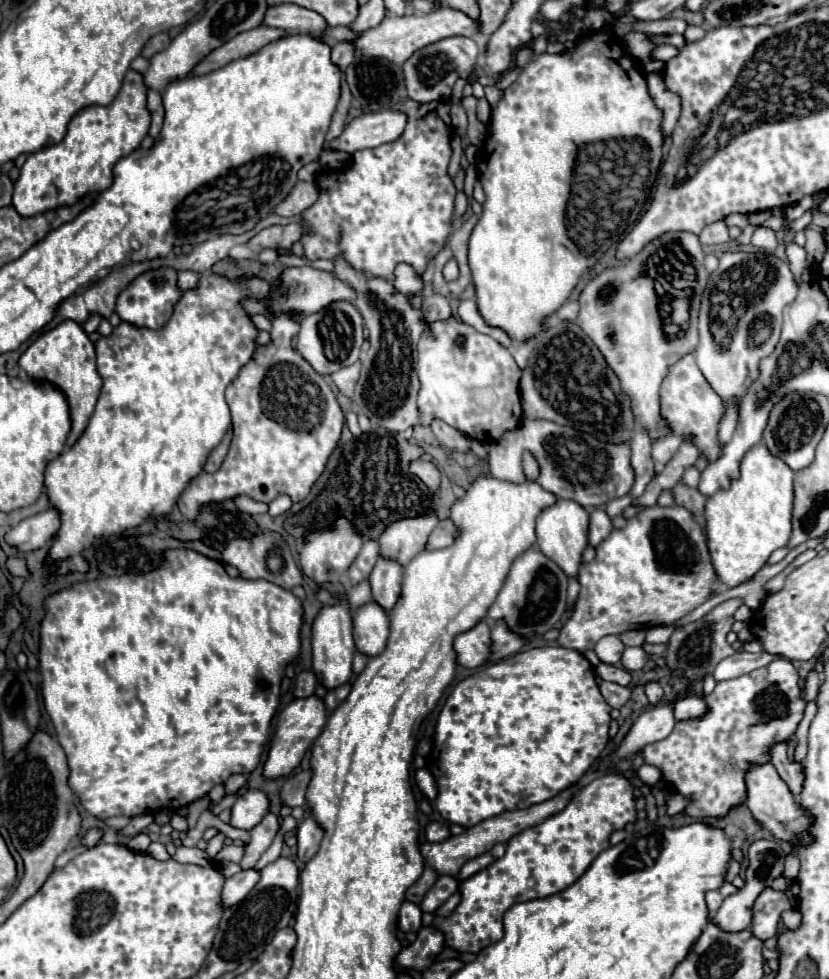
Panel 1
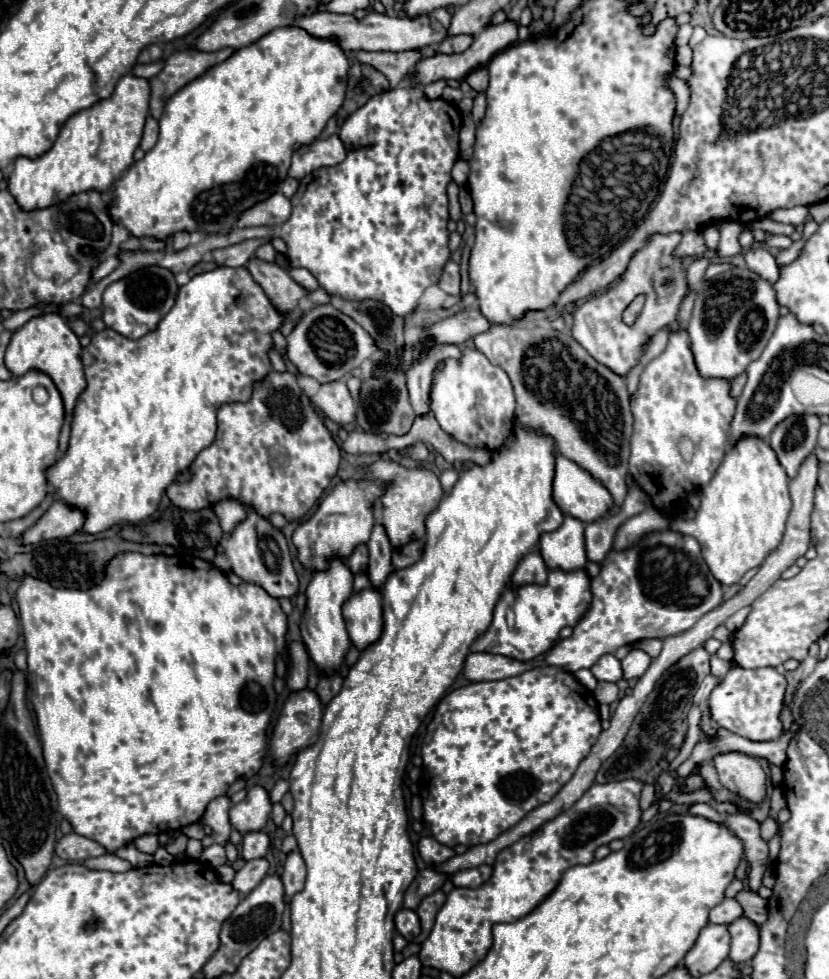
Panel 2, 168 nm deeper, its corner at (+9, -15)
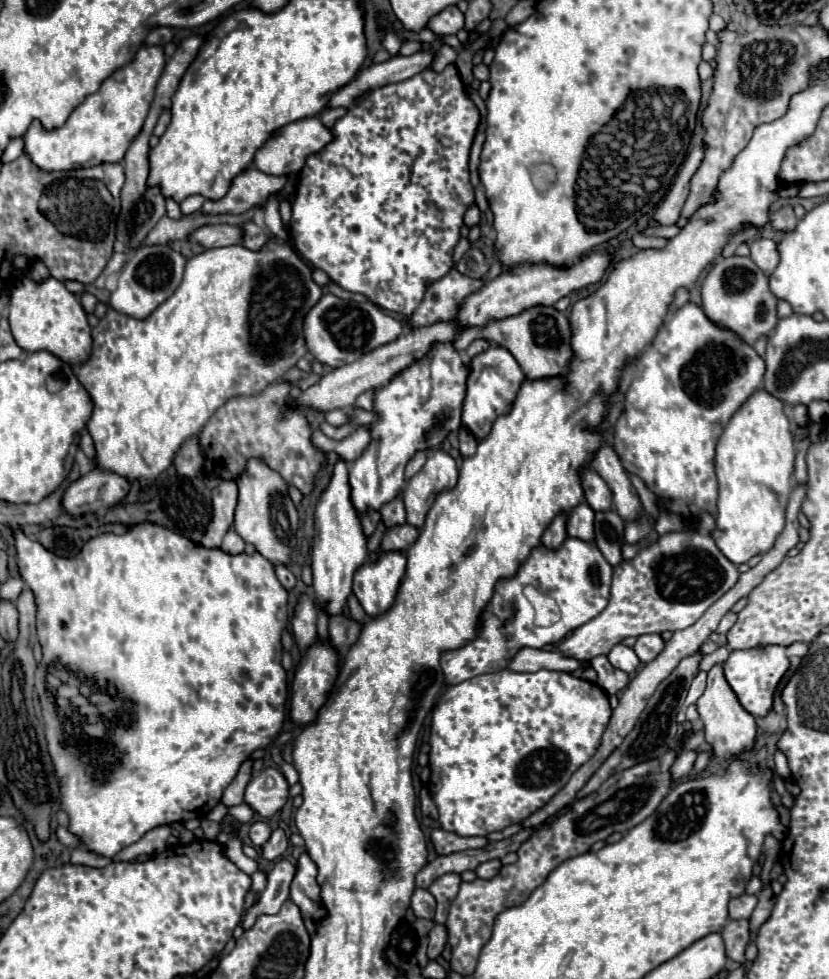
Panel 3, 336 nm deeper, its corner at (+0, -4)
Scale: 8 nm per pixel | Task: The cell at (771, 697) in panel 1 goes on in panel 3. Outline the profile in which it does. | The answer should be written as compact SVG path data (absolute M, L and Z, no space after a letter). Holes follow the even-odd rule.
M767 645L761 649L735 649L729 653L729 659L723 665L725 677L731 689L737 693L741 705L755 717L767 715L773 705L773 693L789 669L789 659L785 655L785 647L781 645Z

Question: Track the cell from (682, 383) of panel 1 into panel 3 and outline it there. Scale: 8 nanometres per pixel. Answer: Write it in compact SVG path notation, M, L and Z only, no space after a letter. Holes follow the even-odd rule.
M685 303L659 329L655 341L633 363L633 379L625 393L621 417L613 429L613 449L623 467L641 477L665 511L677 513L685 519L695 519L699 513L717 513L717 477L715 477L715 445L723 427L733 413L763 385L765 361L753 345L737 337L731 329L713 323L703 307Z

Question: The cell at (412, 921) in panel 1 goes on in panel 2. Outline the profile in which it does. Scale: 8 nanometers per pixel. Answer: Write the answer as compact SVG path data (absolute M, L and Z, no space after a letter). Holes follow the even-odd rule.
M402 908L396 918L394 918L394 924L396 924L396 930L406 938L406 940L412 940L420 934L420 922L418 922L418 916L414 910L406 910Z

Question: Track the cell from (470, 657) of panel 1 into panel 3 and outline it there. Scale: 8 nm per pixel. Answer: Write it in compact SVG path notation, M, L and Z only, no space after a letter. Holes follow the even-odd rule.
M521 649L509 663L509 669L513 671L539 671L539 669L553 669L553 671L565 671L573 673L579 669L583 661L577 661L575 657L565 657L559 651L545 651L545 649Z

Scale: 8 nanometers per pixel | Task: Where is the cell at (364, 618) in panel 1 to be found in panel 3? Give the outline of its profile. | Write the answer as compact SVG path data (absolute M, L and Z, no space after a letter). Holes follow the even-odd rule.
M381 551L377 559L369 559L357 569L353 593L361 601L367 615L385 613L385 609L393 605L401 577L405 577L403 551Z

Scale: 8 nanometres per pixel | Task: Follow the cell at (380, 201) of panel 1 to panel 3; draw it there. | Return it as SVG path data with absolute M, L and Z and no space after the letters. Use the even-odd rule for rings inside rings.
M447 65L441 73L425 69L401 83L391 83L391 85L371 91L363 103L347 109L347 113L341 119L337 119L335 127L331 129L333 141L329 145L325 145L325 149L321 149L319 153L309 155L305 161L305 167L299 173L293 215L289 221L289 233L291 233L291 237L295 237L293 245L299 251L299 255L303 259L307 259L313 267L323 269L329 275L329 279L335 281L345 291L361 293L361 295L369 297L375 305L379 305L387 311L411 315L417 309L417 305L421 303L421 299L427 291L427 285L441 279L443 275L447 275L447 271L453 267L451 255L453 255L453 247L459 241L463 215L471 205L475 205L475 193L473 193L473 185L469 183L467 163L469 163L469 149L471 149L473 137L477 133L479 121L481 121L481 113L475 107L475 103L469 99L455 65Z

